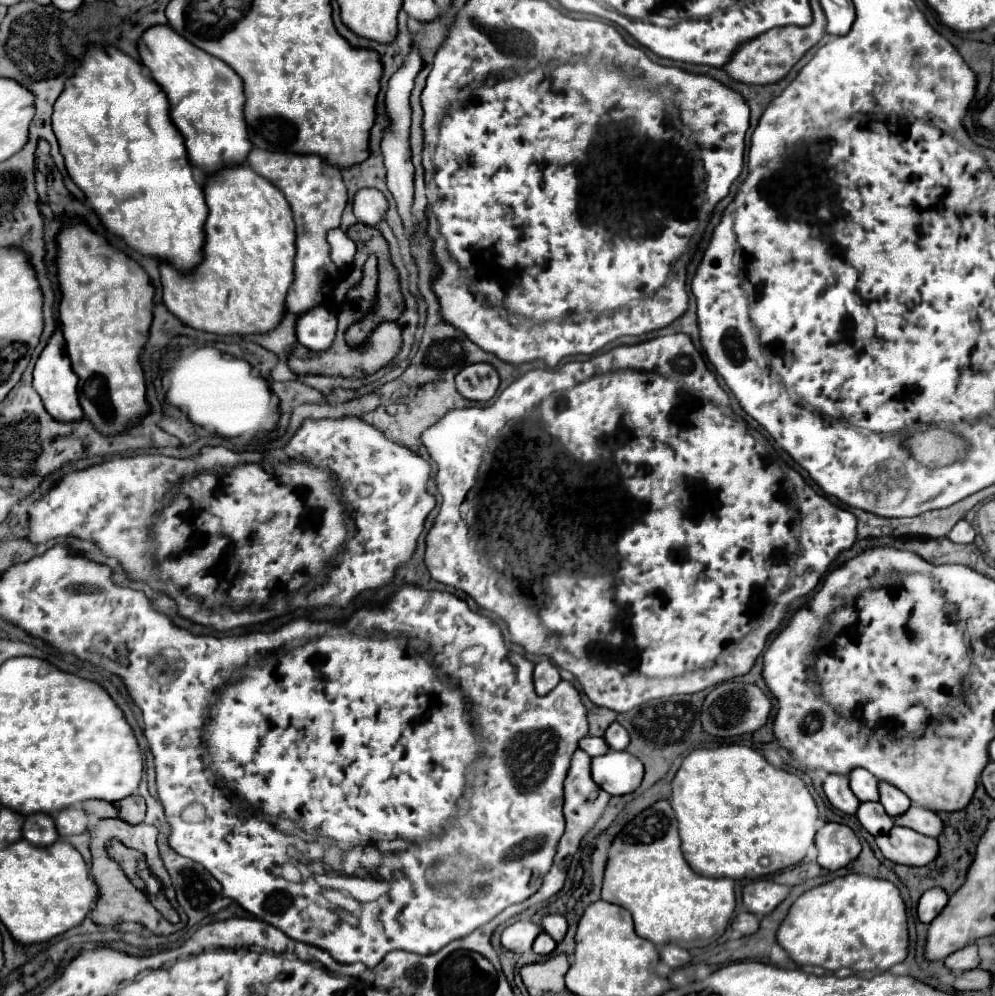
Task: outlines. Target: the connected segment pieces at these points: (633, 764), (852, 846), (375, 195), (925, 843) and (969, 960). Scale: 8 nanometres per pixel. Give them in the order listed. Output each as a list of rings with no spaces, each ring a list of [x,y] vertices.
[[[609,750],[591,762],[593,780],[611,796],[633,794],[643,780],[643,764],[629,752]]]
[[[829,822],[817,830],[815,846],[819,850],[817,864],[827,870],[839,870],[855,860],[861,852],[861,844],[849,826]]]
[[[363,188],[363,190],[359,190],[355,194],[353,212],[355,212],[359,222],[377,228],[379,222],[385,218],[387,210],[389,210],[389,204],[387,204],[385,196],[379,190],[375,190],[375,188]]]
[[[895,826],[889,834],[879,836],[877,846],[885,858],[905,866],[927,866],[939,854],[935,838],[923,836],[905,826]]]
[[[969,944],[965,948],[961,948],[959,952],[953,952],[951,956],[945,958],[945,966],[959,974],[959,972],[967,972],[979,966],[979,954],[977,954],[977,944]]]

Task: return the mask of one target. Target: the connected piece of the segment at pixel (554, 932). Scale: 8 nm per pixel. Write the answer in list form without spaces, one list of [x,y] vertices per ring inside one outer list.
[[[551,914],[551,916],[545,916],[543,922],[541,922],[541,928],[555,940],[555,942],[561,942],[567,934],[567,920],[565,916],[559,916],[559,914]]]

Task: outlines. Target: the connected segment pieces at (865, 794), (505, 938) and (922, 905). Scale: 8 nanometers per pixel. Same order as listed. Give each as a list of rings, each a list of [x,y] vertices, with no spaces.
[[[855,768],[849,774],[849,782],[851,782],[851,790],[861,802],[879,802],[879,782],[871,772],[863,768]]]
[[[529,920],[525,922],[515,922],[511,926],[507,926],[501,934],[501,944],[511,950],[511,952],[517,952],[517,954],[523,954],[523,952],[529,952],[533,942],[535,942],[535,936],[539,936],[541,928]]]
[[[931,888],[927,890],[921,900],[919,900],[919,906],[917,906],[917,914],[919,914],[919,920],[929,924],[931,920],[935,920],[935,916],[941,912],[941,908],[947,904],[949,896],[943,888]]]

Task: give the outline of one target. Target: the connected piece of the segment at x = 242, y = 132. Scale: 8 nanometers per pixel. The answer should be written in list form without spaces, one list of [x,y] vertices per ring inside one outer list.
[[[153,26],[139,40],[139,56],[143,66],[151,72],[151,78],[161,86],[161,90],[169,98],[169,116],[175,128],[185,138],[185,148],[189,154],[189,162],[195,164],[205,176],[215,176],[232,166],[247,164],[247,152],[253,148],[247,140],[247,124],[243,120],[243,80],[219,58],[195,48],[183,36],[175,34],[169,26]]]

